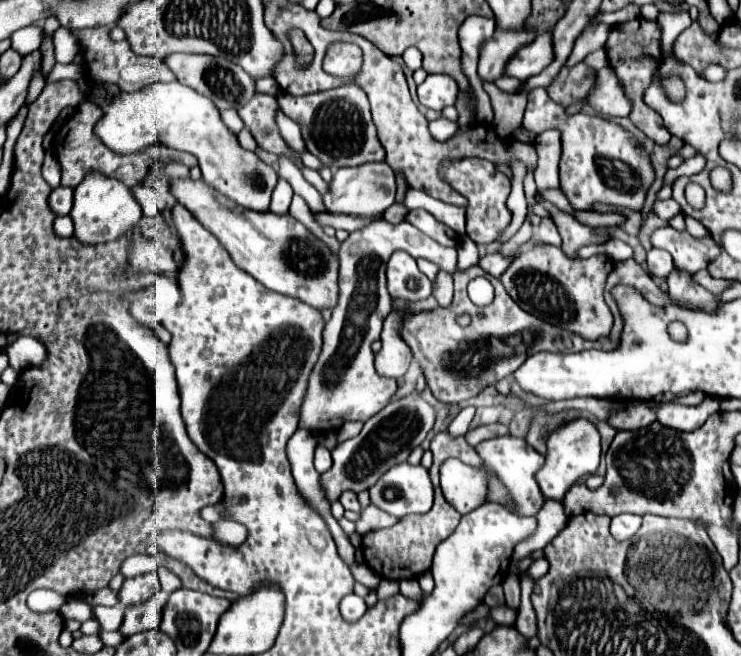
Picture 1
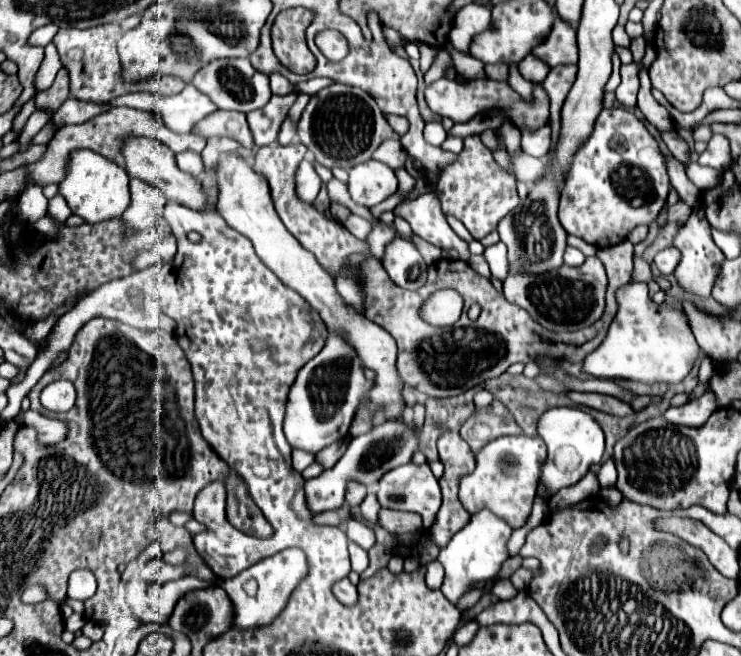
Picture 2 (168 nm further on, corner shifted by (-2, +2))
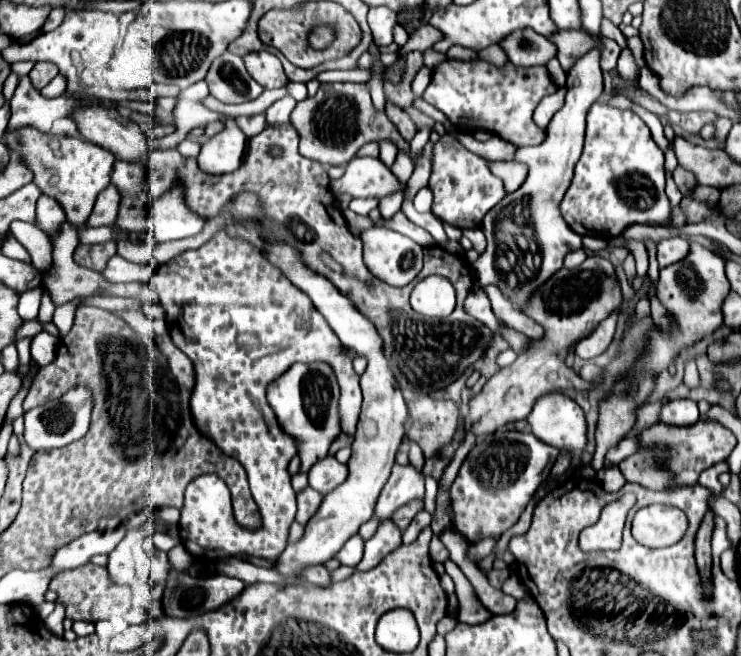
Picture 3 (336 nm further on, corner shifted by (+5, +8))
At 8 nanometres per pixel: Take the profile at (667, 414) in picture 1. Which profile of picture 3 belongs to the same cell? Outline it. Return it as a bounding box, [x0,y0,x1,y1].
[662,399,698,425]

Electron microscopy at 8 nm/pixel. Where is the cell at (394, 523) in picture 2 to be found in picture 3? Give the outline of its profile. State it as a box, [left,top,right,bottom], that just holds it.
[392,501,424,531]

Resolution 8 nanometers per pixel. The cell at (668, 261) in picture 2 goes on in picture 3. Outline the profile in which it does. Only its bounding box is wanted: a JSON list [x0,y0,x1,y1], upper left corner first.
[658,237,688,267]

